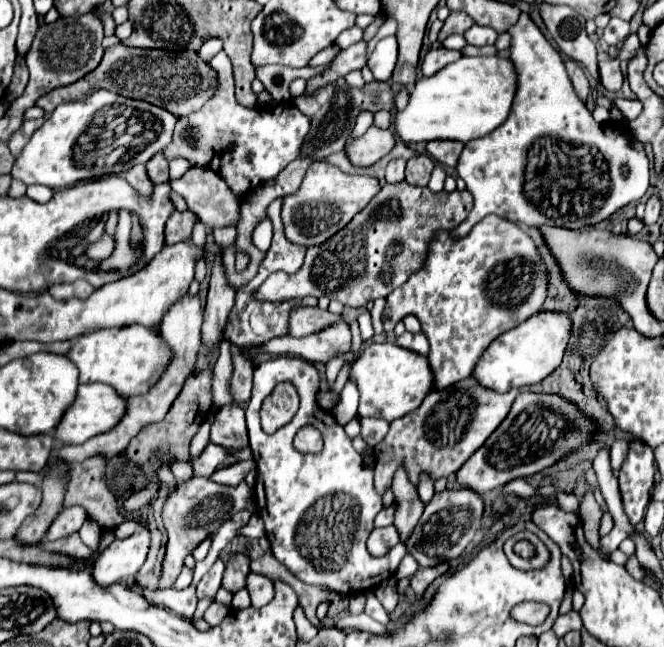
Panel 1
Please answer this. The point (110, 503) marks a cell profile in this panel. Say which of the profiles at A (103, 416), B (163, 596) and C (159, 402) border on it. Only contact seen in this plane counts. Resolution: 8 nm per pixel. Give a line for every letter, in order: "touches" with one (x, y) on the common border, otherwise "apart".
A: apart
B: apart
C: touches (89, 458)

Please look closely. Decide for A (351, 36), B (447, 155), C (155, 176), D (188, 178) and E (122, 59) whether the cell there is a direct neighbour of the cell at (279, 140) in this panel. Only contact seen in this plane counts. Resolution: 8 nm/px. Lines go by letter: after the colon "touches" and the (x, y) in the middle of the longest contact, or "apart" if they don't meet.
A: apart
B: apart
C: touches (164, 156)
D: touches (220, 177)
E: touches (211, 93)

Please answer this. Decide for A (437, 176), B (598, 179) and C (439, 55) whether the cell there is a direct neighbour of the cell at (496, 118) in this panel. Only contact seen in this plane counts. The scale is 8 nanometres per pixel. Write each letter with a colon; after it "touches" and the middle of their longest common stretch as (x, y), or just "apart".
A: apart
B: touches (510, 106)
C: touches (440, 68)

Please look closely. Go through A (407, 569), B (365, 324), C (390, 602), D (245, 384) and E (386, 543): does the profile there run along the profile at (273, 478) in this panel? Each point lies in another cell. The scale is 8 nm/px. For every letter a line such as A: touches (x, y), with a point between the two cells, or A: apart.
A: touches (399, 563)
B: apart
C: touches (381, 581)
D: touches (252, 383)
E: touches (368, 550)

